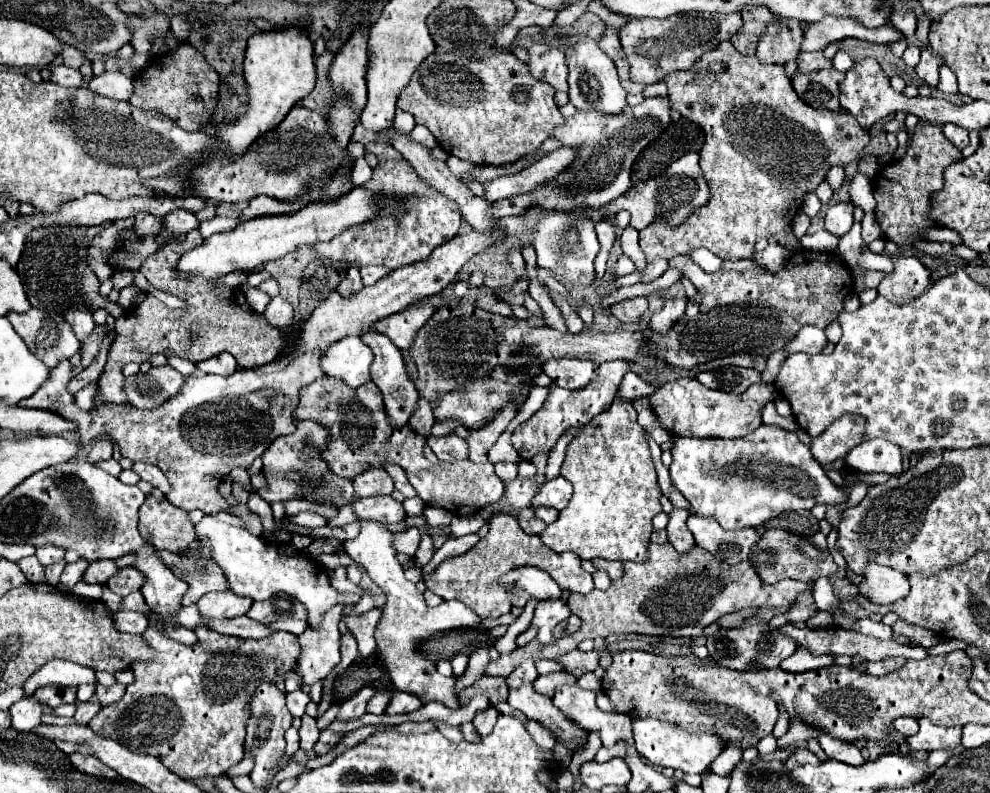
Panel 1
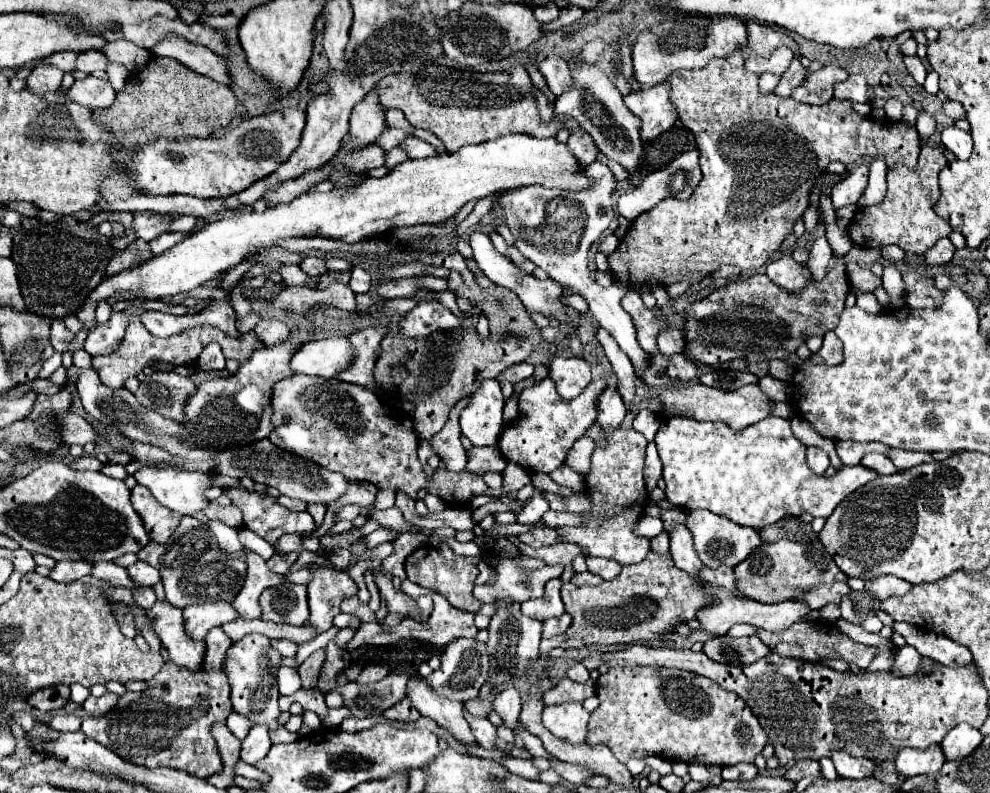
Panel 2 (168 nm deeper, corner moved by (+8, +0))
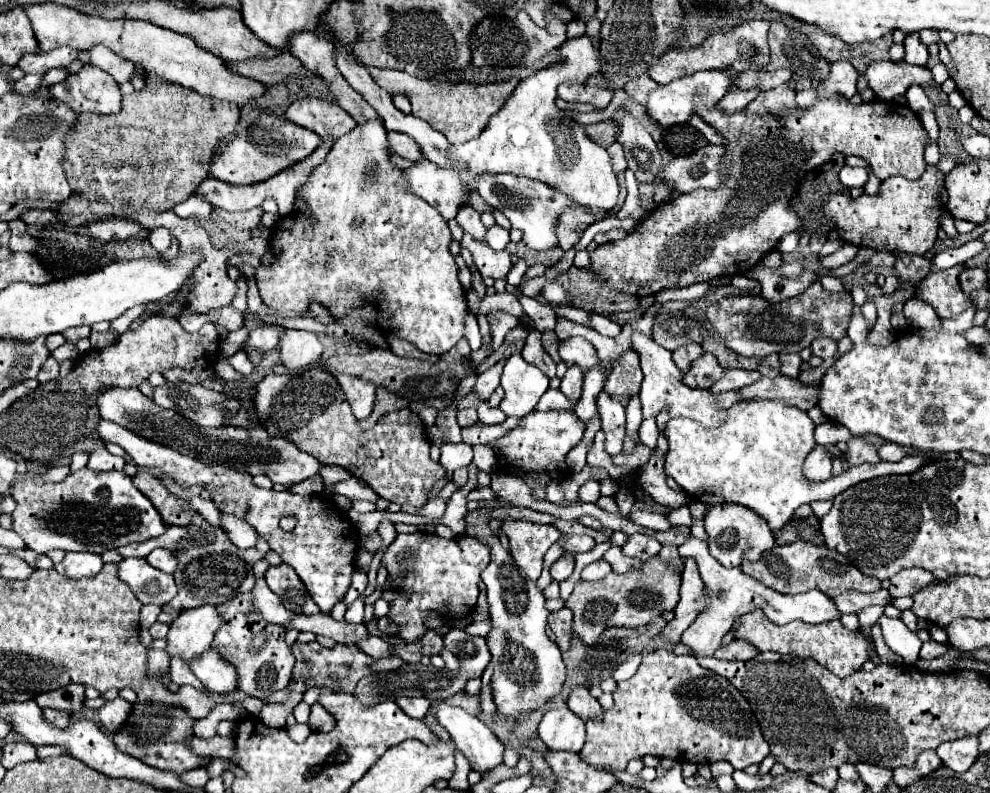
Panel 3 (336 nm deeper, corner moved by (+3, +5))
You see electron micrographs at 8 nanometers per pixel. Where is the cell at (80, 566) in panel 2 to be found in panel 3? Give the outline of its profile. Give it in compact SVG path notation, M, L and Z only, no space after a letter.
M67 553L61 563L55 565L55 569L67 577L81 579L81 577L93 577L103 567L101 555L97 553Z

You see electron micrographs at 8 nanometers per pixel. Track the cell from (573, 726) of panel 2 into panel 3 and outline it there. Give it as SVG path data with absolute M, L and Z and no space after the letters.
M567 707L547 711L539 723L539 739L549 751L579 753L585 743L585 721Z

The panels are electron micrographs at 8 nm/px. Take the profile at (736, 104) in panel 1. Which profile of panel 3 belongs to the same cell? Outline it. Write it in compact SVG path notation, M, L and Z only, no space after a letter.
M821 99L811 109L797 109L793 115L779 117L781 141L767 141L773 133L773 117L769 115L745 115L743 111L721 115L715 107L703 107L699 117L727 139L727 155L721 163L721 171L727 171L723 185L679 195L673 203L651 211L625 239L591 251L589 269L609 287L635 297L649 297L671 287L749 273L785 233L799 229L801 221L789 209L797 181L827 163L833 153L867 159L881 181L893 175L919 179L925 171L923 153L929 135L919 117L897 101L851 105L845 99Z

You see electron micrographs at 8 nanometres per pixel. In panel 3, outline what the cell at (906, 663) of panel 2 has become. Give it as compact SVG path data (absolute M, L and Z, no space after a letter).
M927 641L927 643L923 643L923 647L921 647L921 653L919 653L919 657L921 659L937 659L937 657L943 657L943 655L947 655L949 653L949 643L937 643L937 641Z

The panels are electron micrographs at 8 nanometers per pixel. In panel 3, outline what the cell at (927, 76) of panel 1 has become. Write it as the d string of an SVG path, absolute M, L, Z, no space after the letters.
M919 35L905 37L905 61L911 65L925 65L927 63L927 45L921 43Z

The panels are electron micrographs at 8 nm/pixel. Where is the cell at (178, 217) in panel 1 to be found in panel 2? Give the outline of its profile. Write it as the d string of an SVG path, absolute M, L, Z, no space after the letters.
M136 214L134 222L132 222L138 238L142 238L146 242L158 238L164 232L170 232L170 224L172 224L170 218L164 218L164 216L146 216L146 214Z

